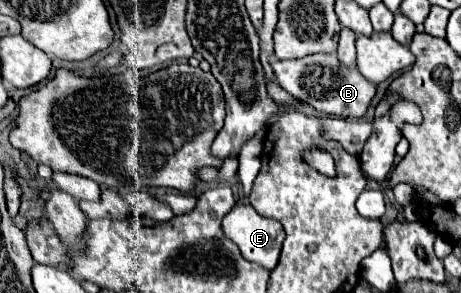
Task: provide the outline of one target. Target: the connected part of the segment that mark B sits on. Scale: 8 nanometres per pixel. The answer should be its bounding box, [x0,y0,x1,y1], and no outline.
[271,54,375,118]

